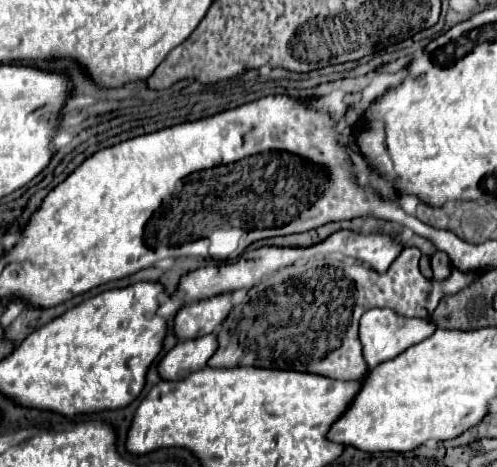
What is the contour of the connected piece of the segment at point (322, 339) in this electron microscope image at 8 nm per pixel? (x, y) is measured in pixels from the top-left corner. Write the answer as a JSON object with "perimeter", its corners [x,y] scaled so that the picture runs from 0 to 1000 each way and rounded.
{"perimeter":[[[839,529],[811,533],[803,550],[787,563],[775,589],[759,589],[755,580],[702,563],[686,546],[622,559],[614,567],[590,567],[549,589],[529,593],[513,615],[497,623],[489,645],[473,653],[453,687],[433,704],[433,722],[441,747],[421,769],[421,786],[537,786],[537,790],[573,790],[573,794],[622,794],[638,803],[658,803],[662,812],[682,816],[722,816],[734,803],[726,734],[714,734],[722,683],[734,666],[755,657],[783,657],[815,679],[851,679],[863,683],[883,649],[883,640],[899,627],[920,627],[940,606],[948,606],[960,585],[932,585],[911,576],[907,593],[895,602],[859,602],[847,585],[843,559],[849,542]]]}

